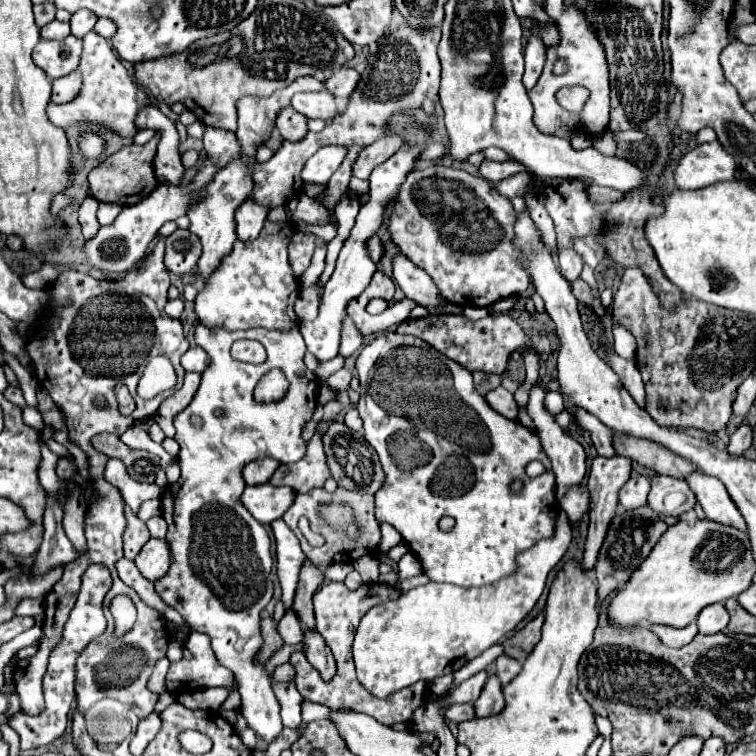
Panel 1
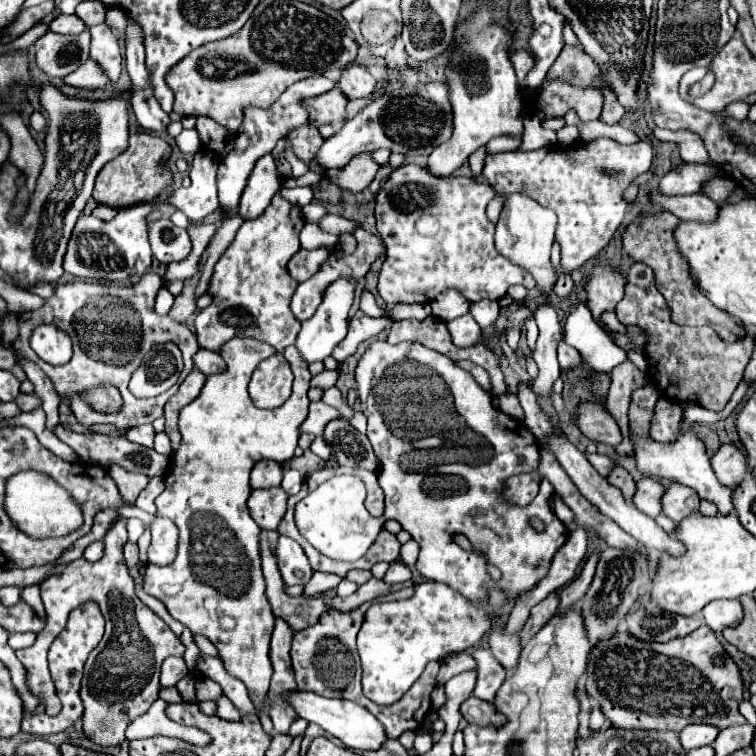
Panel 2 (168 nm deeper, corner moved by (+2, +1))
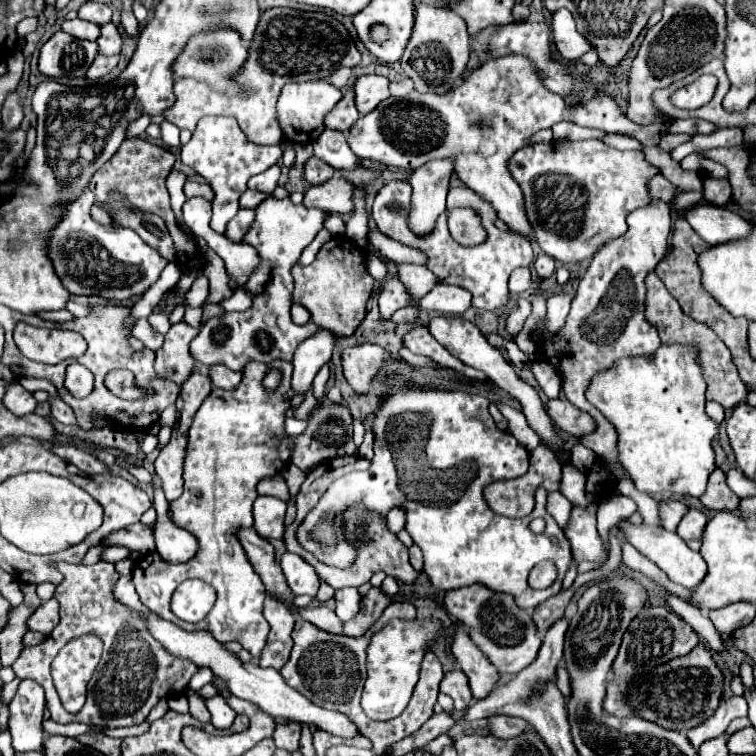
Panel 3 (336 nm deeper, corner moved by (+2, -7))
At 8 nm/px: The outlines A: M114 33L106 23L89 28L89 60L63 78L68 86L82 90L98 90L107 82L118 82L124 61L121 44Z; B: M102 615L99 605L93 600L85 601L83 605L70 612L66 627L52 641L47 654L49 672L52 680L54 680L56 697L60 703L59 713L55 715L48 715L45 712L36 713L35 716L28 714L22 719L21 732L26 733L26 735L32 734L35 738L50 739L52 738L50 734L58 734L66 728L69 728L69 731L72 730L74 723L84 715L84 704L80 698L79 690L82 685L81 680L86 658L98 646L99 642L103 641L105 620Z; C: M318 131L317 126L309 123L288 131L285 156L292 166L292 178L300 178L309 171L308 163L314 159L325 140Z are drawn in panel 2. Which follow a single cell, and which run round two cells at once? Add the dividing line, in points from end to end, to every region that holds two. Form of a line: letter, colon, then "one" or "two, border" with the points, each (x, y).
A: two, border (89, 60), (91, 59), (102, 70), (108, 81)
B: one
C: two, border (286, 143), (288, 142), (291, 145), (295, 155), (307, 163)

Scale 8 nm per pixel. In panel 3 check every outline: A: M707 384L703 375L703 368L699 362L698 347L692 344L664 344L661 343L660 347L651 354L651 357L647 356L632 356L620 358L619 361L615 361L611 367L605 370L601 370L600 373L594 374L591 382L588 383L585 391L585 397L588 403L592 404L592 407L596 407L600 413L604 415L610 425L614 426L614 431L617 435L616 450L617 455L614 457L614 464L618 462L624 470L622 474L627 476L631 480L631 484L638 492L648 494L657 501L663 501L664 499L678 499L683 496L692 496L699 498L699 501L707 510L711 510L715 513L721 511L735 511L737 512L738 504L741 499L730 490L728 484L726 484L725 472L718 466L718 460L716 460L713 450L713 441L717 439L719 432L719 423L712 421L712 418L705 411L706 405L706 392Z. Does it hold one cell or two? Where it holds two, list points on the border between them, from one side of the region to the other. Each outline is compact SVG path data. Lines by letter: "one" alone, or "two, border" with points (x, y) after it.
A: two, border (716, 466), (709, 474), (706, 487), (699, 497)

